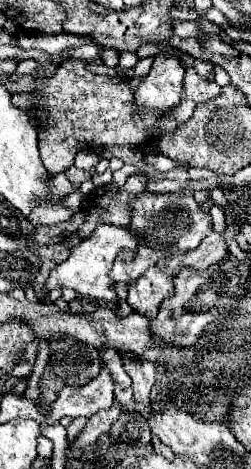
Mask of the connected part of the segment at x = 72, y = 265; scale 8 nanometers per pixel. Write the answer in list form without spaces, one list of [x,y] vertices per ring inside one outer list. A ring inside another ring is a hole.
[[[99,225],[91,237],[83,239],[77,247],[71,249],[69,257],[59,263],[57,267],[51,269],[51,275],[45,283],[45,291],[57,289],[57,287],[69,287],[75,289],[81,295],[93,297],[93,299],[103,299],[103,301],[115,301],[117,293],[113,287],[113,281],[109,277],[109,271],[113,267],[115,257],[119,251],[137,251],[137,237],[129,227],[115,227],[115,225]]]

